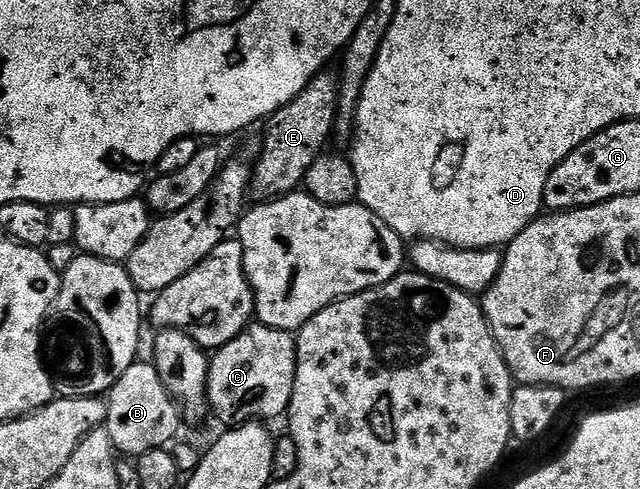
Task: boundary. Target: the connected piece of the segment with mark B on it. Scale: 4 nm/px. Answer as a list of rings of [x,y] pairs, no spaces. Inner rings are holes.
[[[135,360],[108,392],[104,429],[115,451],[122,456],[137,456],[169,447],[179,437],[178,425],[184,422],[178,403],[168,388],[164,388],[156,368],[149,361],[142,361]]]

